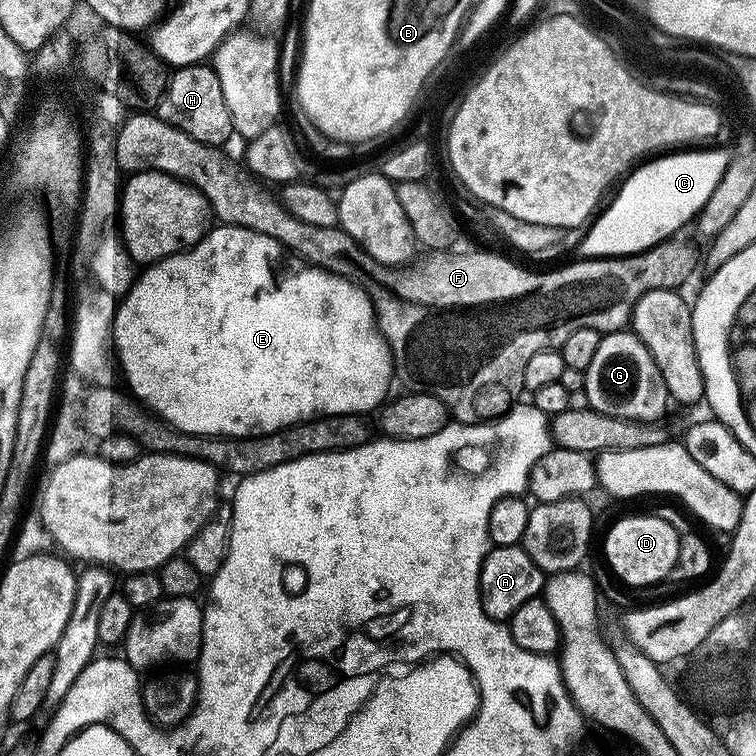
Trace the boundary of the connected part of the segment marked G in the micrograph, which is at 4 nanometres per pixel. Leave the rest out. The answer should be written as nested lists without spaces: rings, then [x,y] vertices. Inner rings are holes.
[[[631,330],[601,335],[600,345],[584,373],[582,393],[587,407],[618,420],[636,420],[639,424],[660,422],[670,405],[666,382],[654,362],[651,350]]]

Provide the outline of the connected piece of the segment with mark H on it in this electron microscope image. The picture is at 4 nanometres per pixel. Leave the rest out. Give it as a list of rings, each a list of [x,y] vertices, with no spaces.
[[[204,62],[175,69],[158,105],[158,115],[167,124],[174,125],[203,144],[227,145],[228,135],[234,132],[232,115],[222,94],[222,77],[215,67]]]

